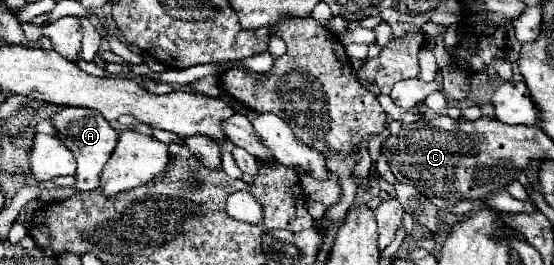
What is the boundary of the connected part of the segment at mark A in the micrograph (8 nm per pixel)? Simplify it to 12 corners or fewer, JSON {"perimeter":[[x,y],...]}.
{"perimeter":[[59,107],[51,123],[77,159],[75,189],[99,187],[117,131],[99,111]]}

